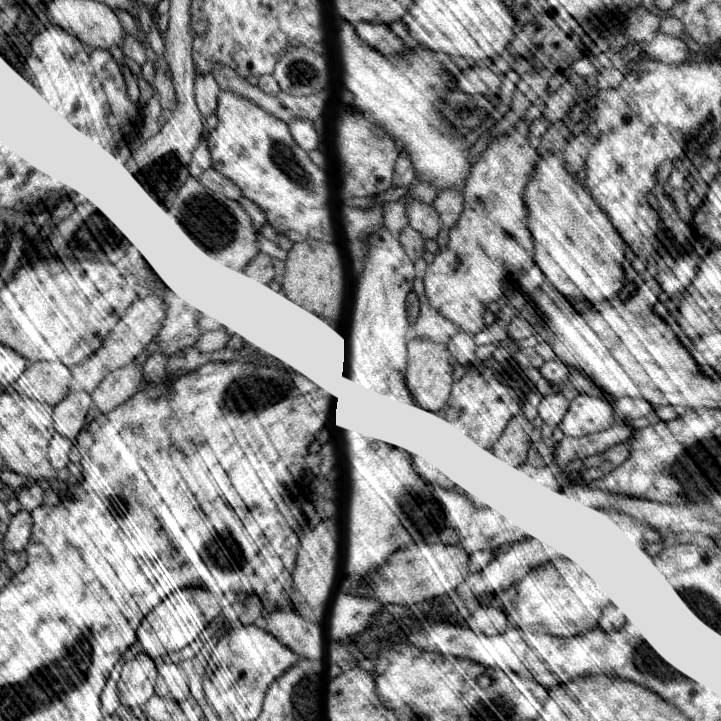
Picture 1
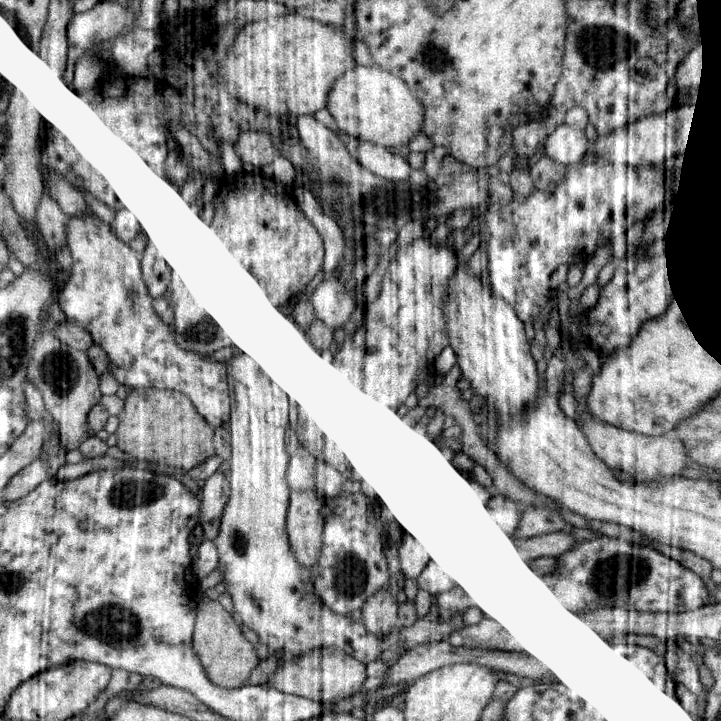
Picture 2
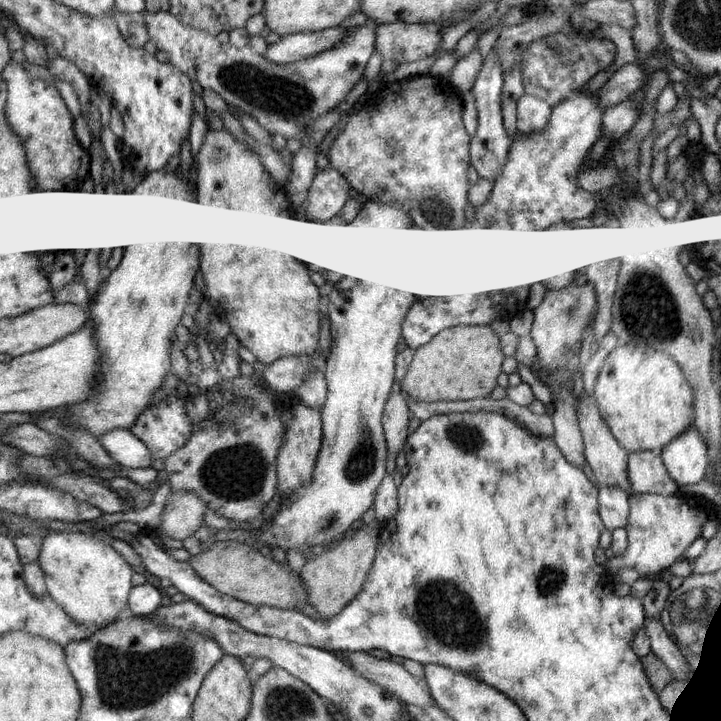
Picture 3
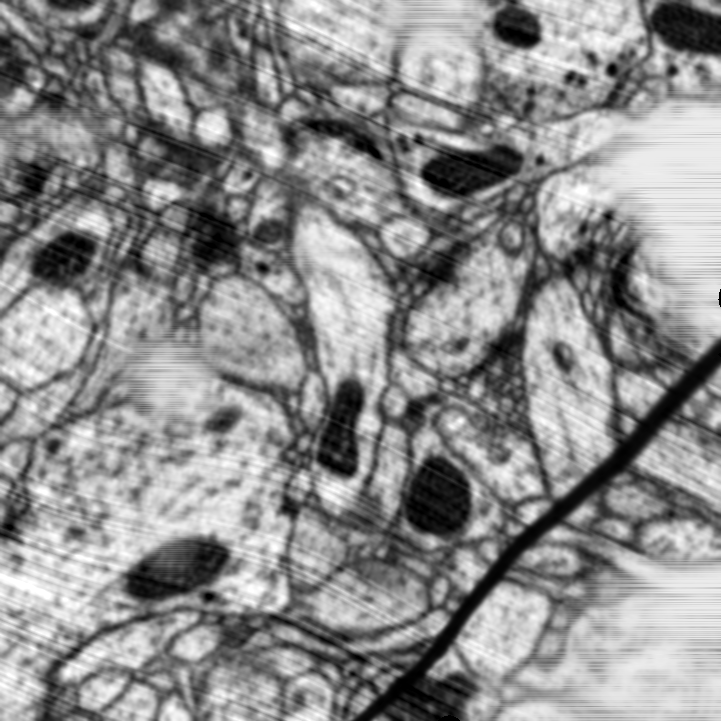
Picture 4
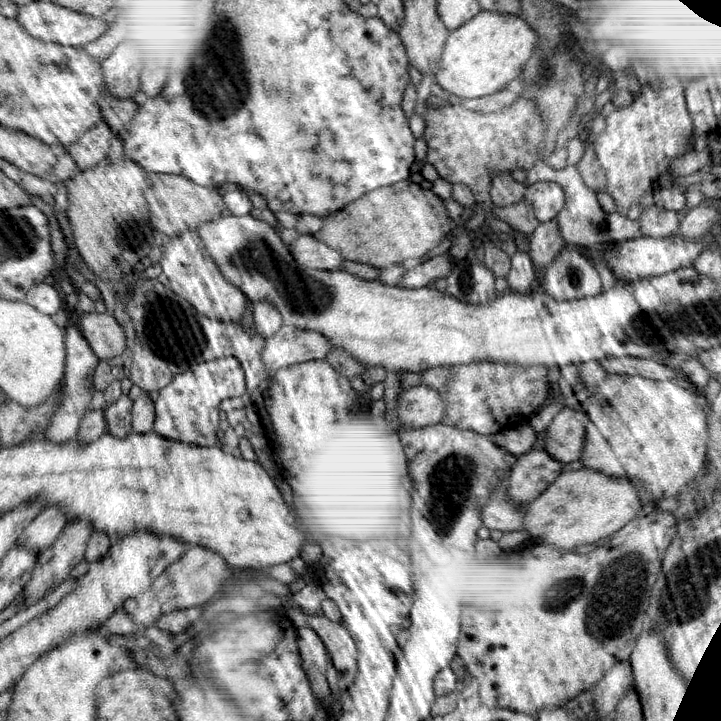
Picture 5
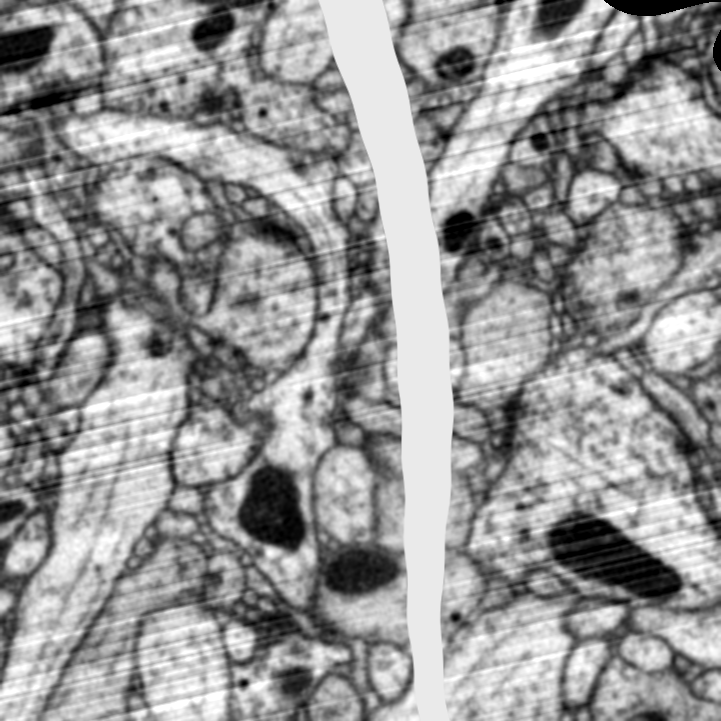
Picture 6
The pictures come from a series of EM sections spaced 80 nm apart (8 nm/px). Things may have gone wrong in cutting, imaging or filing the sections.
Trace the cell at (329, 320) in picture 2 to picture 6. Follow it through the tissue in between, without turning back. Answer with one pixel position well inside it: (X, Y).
(344, 197)

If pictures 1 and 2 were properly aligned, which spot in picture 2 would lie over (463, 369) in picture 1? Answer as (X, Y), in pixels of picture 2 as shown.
(333, 514)

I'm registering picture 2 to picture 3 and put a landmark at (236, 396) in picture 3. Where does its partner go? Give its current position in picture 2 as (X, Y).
(359, 503)

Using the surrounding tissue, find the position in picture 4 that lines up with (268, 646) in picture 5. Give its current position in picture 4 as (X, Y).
(644, 279)

